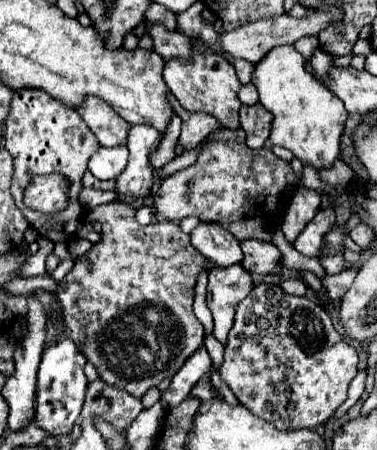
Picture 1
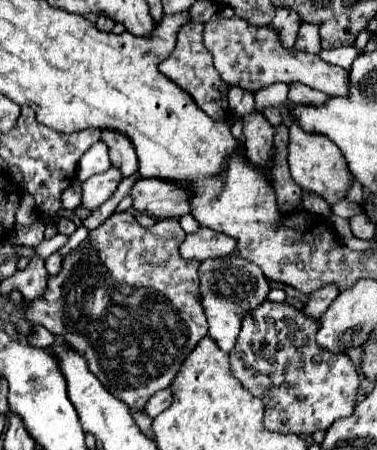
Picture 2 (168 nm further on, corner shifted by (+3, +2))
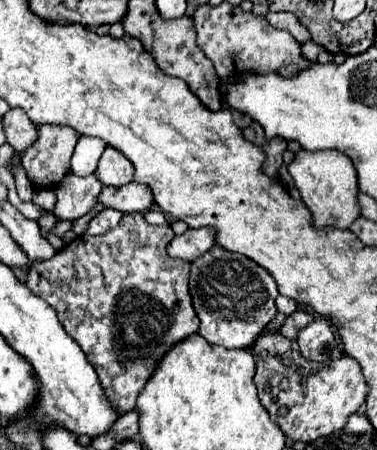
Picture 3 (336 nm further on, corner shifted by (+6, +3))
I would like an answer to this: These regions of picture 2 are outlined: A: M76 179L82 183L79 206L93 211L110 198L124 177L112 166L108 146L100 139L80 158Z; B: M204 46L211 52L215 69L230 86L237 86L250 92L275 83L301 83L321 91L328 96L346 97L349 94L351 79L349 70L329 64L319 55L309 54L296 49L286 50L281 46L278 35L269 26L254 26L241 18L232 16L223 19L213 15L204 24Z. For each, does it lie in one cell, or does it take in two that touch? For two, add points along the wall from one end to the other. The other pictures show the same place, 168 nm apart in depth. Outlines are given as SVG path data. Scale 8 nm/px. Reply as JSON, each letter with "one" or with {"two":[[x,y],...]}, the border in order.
{"A":{"two":[[112,166],[101,173],[91,175],[82,183]]},"B":"one"}

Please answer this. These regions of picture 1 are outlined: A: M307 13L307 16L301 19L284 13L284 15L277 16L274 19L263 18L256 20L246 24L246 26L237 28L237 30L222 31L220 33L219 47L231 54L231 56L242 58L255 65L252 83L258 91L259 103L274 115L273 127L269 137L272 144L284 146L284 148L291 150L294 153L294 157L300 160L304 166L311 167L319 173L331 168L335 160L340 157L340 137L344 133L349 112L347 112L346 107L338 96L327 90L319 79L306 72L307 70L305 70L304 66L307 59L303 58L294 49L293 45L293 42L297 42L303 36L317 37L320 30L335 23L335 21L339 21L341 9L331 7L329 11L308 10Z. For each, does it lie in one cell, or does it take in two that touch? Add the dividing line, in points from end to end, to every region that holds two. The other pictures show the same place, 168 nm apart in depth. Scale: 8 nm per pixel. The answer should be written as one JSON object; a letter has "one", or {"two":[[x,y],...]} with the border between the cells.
{"A":{"two":[[292,44],[288,43],[273,48],[255,65]]}}

